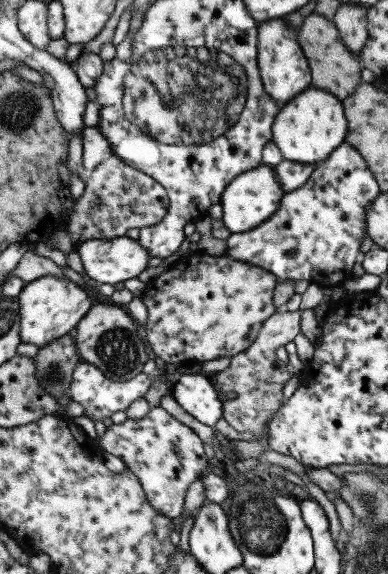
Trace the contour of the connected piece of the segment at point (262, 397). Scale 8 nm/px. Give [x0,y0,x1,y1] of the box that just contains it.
[213,311,300,440]

